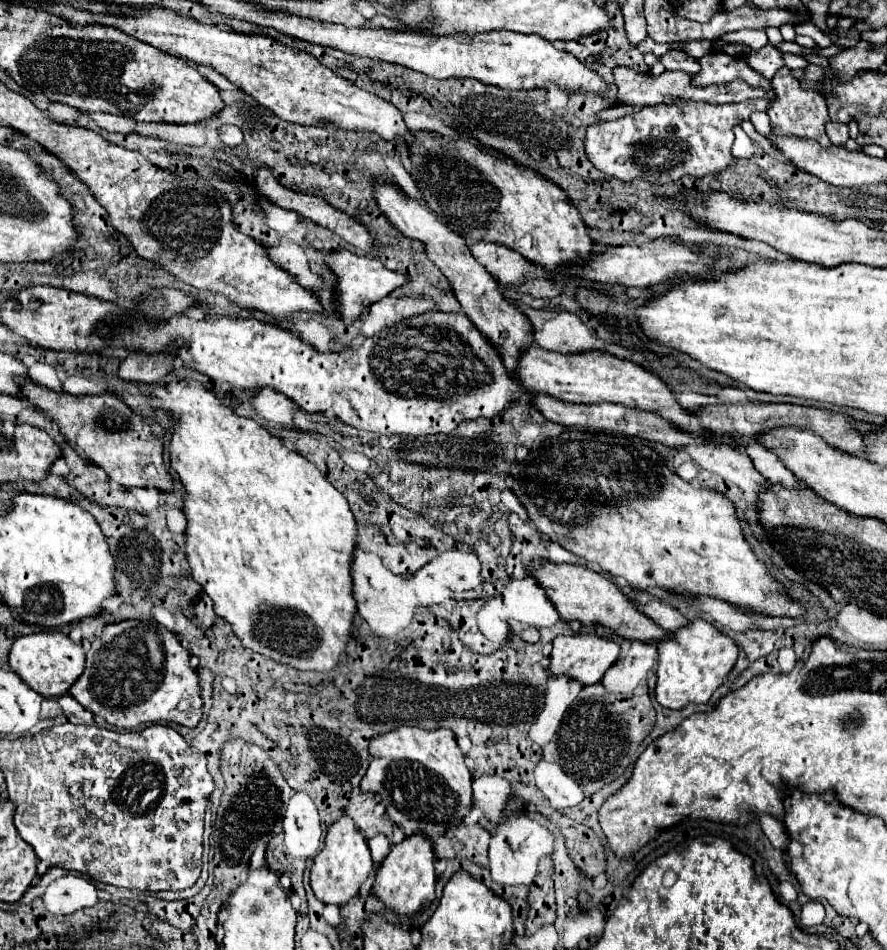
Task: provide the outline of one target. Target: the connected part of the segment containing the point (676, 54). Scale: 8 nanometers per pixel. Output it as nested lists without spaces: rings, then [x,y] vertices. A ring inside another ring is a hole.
[[[668,51],[666,55],[660,57],[660,61],[668,71],[680,69],[680,71],[688,71],[688,73],[698,73],[698,69],[700,69],[698,61],[690,55],[686,55],[684,51]]]

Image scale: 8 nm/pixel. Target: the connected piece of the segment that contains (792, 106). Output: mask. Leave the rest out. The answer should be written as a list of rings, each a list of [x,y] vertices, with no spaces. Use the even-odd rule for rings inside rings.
[[[782,67],[774,79],[772,79],[772,89],[776,93],[776,99],[768,105],[766,113],[770,117],[770,125],[772,125],[772,133],[774,135],[794,135],[794,137],[808,137],[808,139],[814,139],[818,141],[822,147],[830,147],[830,139],[824,131],[824,125],[826,121],[830,119],[828,117],[828,109],[826,109],[826,99],[816,93],[816,91],[804,91],[800,85],[798,85],[798,79],[794,79],[790,75],[790,69],[788,67]]]

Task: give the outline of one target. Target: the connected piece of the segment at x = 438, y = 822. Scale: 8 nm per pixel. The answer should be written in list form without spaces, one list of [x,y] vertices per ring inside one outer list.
[[[398,727],[386,735],[376,735],[370,739],[370,757],[372,763],[360,787],[362,791],[372,791],[382,797],[388,817],[396,825],[400,825],[406,831],[406,835],[422,831],[426,833],[426,837],[436,841],[444,831],[458,825],[458,821],[462,821],[462,817],[468,815],[472,807],[472,775],[450,729],[424,731],[418,727]]]

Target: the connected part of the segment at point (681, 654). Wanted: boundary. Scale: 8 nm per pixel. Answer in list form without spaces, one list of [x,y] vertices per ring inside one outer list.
[[[692,619],[670,637],[658,641],[658,683],[656,701],[668,709],[682,709],[688,703],[708,703],[712,693],[724,683],[738,659],[736,643],[704,619]]]

